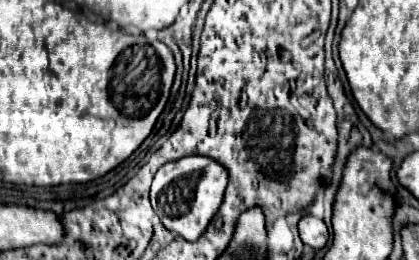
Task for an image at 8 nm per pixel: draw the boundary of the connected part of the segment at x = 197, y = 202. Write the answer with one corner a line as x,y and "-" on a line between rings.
183,157
173,163
165,163
153,177
151,185
151,205
161,217
161,223
171,233
185,237
187,241
197,241
207,229
209,221
221,207
221,199
227,185
225,167
209,157

